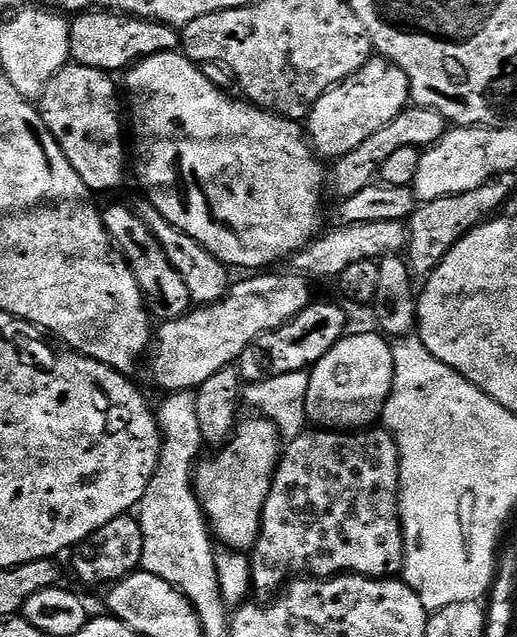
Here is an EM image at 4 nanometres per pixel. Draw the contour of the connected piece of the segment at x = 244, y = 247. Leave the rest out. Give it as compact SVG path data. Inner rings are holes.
M177 50L175 52L163 52L162 54L156 54L151 56L146 60L139 60L132 65L131 68L127 69L126 77L128 76L128 88L130 91L136 95L136 105L133 106L132 112L140 120L152 120L155 116L161 116L164 119L164 136L160 136L157 140L152 140L144 148L144 161L140 164L140 184L144 187L143 195L147 198L150 203L158 209L164 217L168 219L168 223L172 224L178 230L182 230L186 234L190 234L190 238L194 238L199 244L202 245L206 250L210 250L210 254L214 254L216 257L222 261L222 263L231 266L233 269L236 268L252 268L248 270L268 270L271 264L276 264L279 260L287 261L289 258L296 255L297 252L302 251L307 244L311 244L314 237L321 231L320 228L320 199L324 196L324 188L326 192L326 168L323 168L319 164L321 161L318 159L317 153L314 151L309 137L306 135L305 129L301 127L297 121L287 120L284 116L277 116L275 112L266 112L262 108L256 107L255 104L251 102L245 102L243 99L231 100L224 92L219 92L210 81L204 77L205 69L203 67L197 66L184 55L183 51Z

